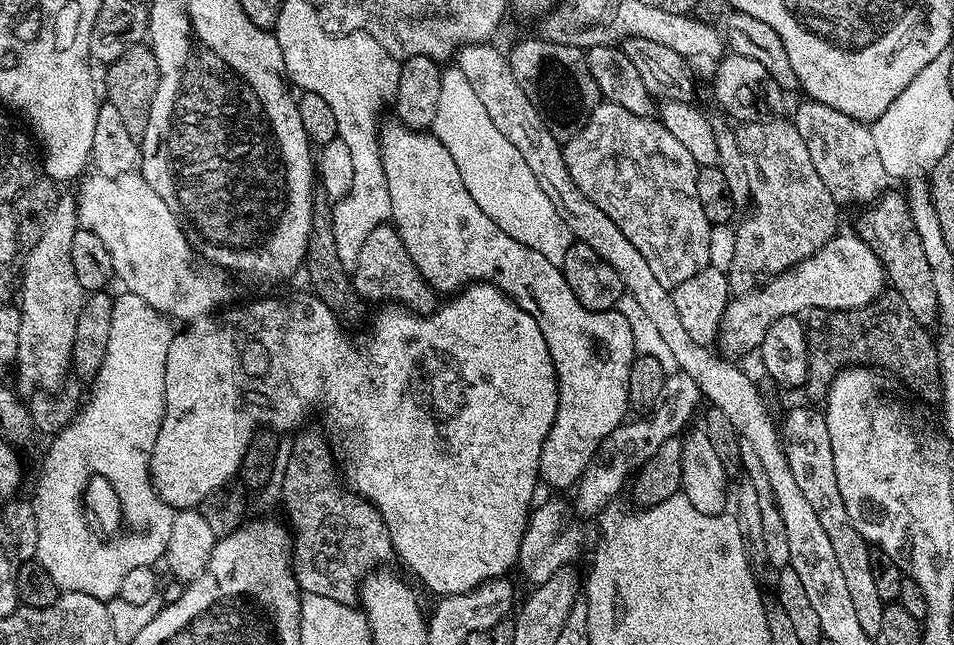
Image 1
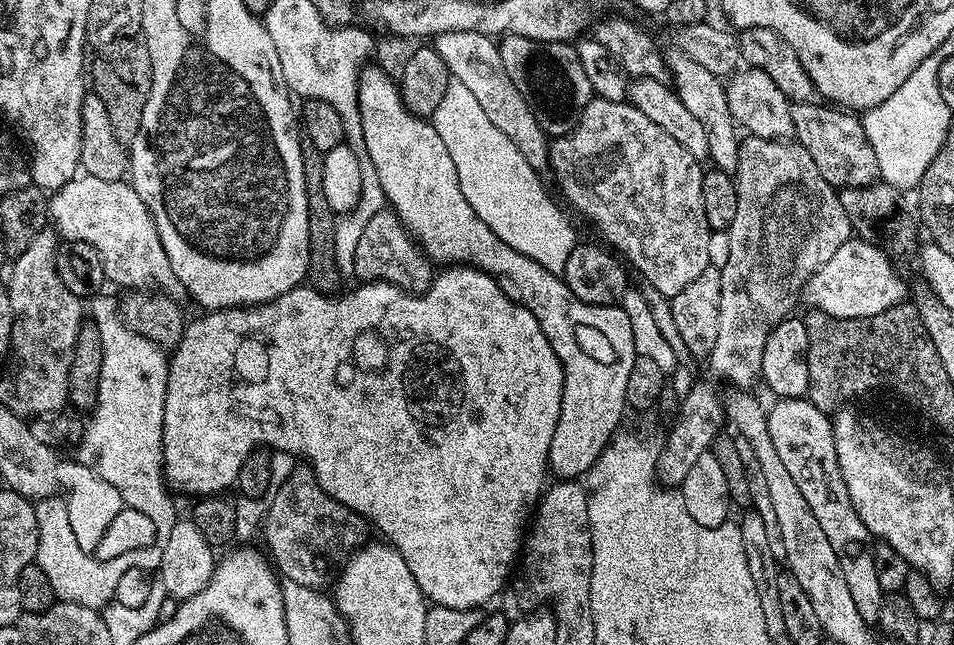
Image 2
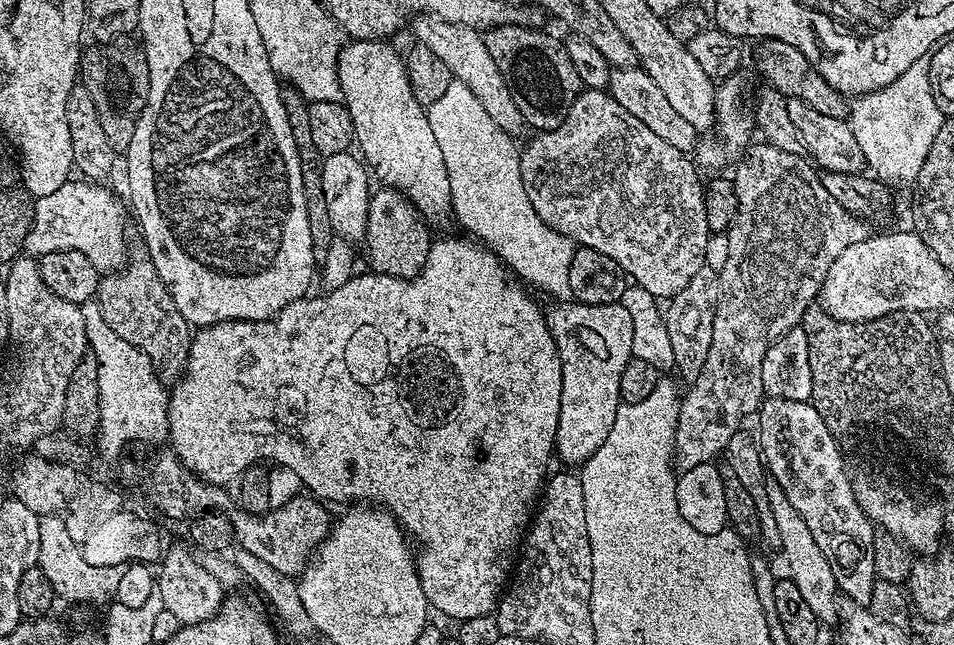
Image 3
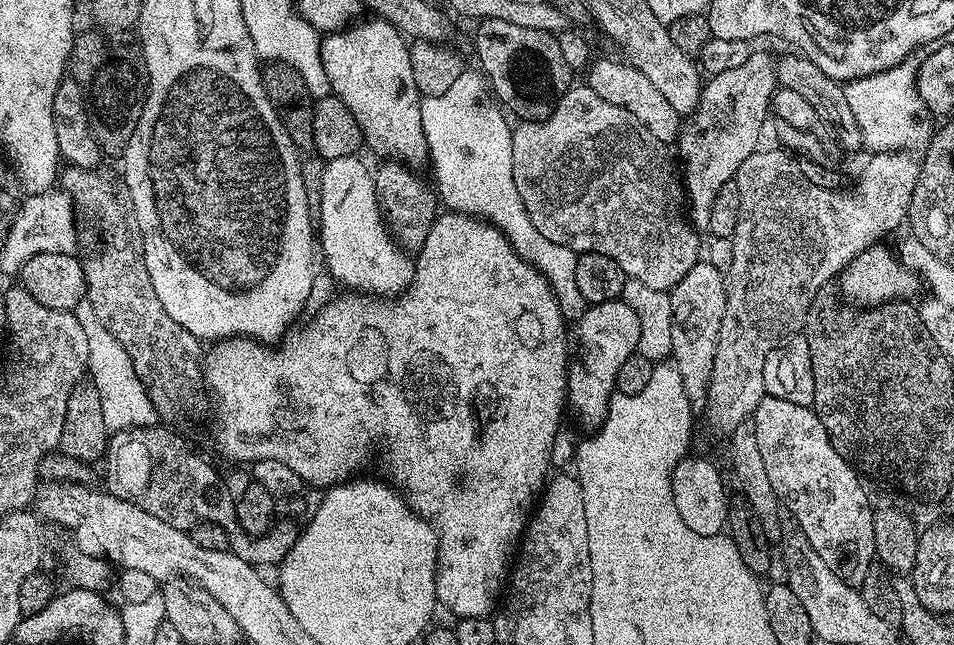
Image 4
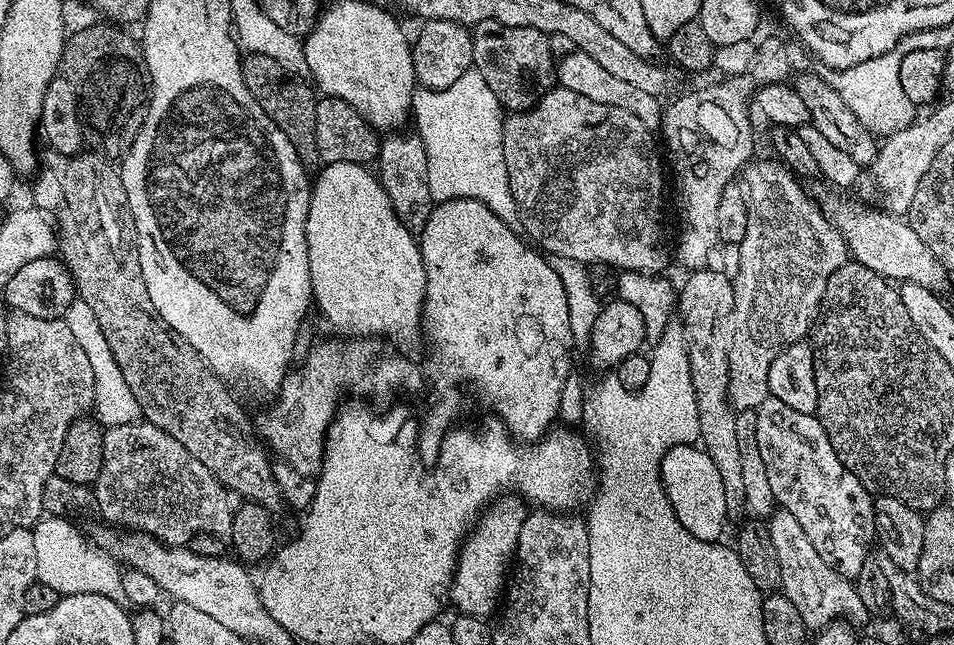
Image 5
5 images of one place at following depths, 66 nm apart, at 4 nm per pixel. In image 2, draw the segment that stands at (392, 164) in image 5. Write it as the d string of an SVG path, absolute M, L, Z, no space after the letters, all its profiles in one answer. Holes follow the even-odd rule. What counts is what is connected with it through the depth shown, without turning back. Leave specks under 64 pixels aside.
M385 206L378 214L374 214L374 218L370 218L370 222L366 222L366 230L362 230L362 238L358 238L358 250L354 250L354 276L357 281L385 280L404 292L419 294L432 284L433 275L432 261L391 207Z

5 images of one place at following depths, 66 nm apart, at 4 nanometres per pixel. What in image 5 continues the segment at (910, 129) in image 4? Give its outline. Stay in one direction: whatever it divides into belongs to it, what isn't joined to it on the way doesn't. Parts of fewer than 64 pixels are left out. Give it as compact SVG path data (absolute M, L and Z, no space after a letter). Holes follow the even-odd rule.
M889 52L878 58L870 58L870 62L862 62L853 68L834 68L823 73L824 81L834 90L850 110L854 110L858 122L866 126L877 138L891 137L892 133L910 126L918 116L917 105L910 102L906 90L902 90L900 67L902 60L896 60Z

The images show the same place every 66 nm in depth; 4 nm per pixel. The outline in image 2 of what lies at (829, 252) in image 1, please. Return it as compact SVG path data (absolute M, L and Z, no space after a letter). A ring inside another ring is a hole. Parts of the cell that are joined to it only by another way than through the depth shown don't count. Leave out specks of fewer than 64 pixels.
M859 238L847 240L838 254L826 262L808 279L802 293L808 299L807 307L817 312L825 312L834 318L870 318L890 310L896 304L905 303L908 288L892 265L893 257L883 247Z

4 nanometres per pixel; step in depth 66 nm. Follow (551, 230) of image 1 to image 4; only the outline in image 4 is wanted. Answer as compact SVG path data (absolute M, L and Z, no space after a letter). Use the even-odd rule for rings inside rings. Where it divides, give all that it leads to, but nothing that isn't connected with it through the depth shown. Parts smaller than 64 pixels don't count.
M465 70L454 82L454 86L446 90L446 94L426 96L421 99L420 109L422 110L422 126L428 143L428 159L430 169L432 168L433 174L436 175L434 191L439 203L445 209L465 212L467 216L479 216L480 219L493 224L508 239L510 246L514 246L518 255L536 267L548 279L548 285L552 287L556 301L560 309L564 311L565 321L575 322L580 319L586 307L582 293L578 291L578 262L576 261L578 253L566 246L558 246L558 242L550 242L550 238L545 238L538 231L538 226L530 222L530 214L522 202L522 194L518 194L518 186L514 186L512 128L504 121L505 113L489 99L489 96L490 92L483 75L476 70L473 72Z

